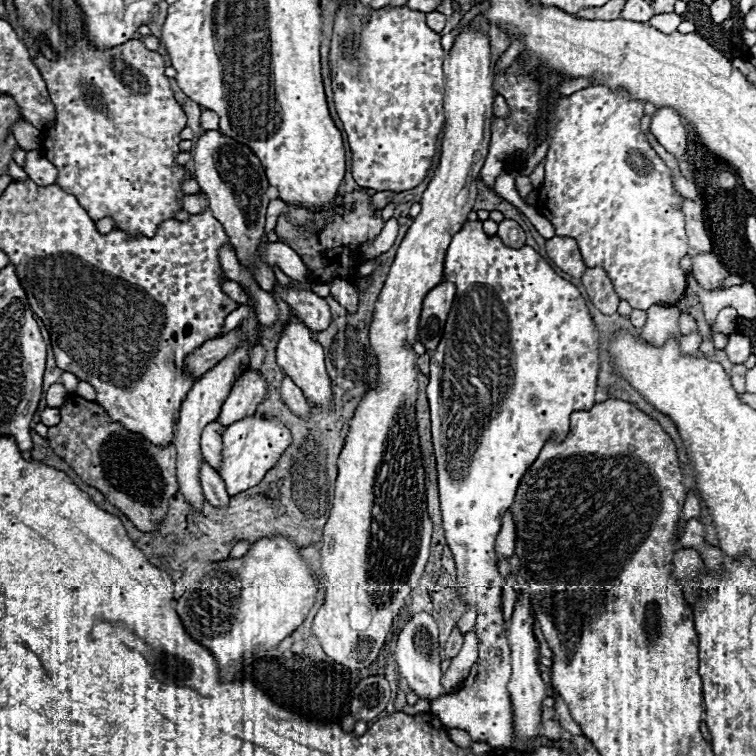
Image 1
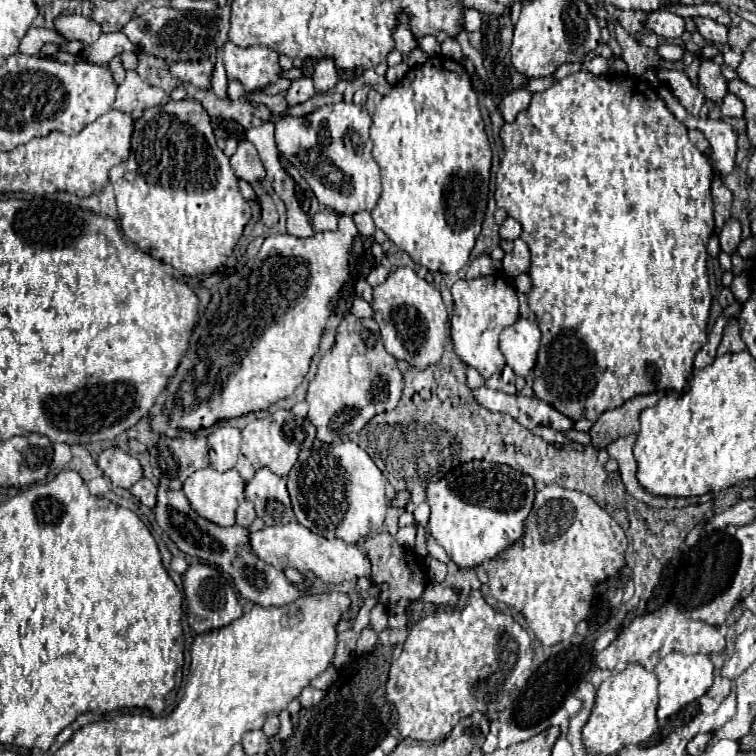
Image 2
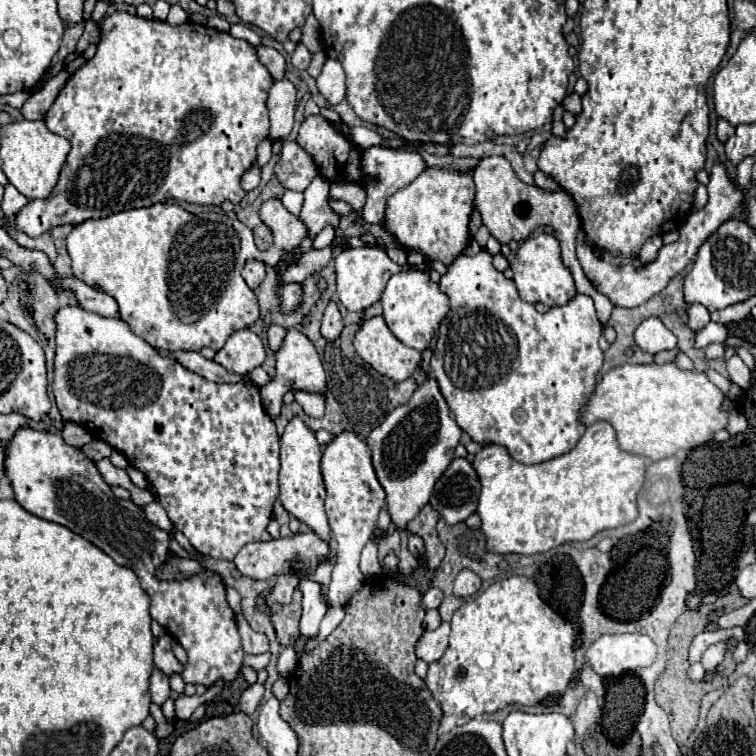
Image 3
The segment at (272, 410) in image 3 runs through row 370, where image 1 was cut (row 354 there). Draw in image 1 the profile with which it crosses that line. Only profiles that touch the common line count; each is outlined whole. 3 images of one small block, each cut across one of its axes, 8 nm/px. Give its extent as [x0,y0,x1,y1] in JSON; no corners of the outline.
[276,316,334,410]

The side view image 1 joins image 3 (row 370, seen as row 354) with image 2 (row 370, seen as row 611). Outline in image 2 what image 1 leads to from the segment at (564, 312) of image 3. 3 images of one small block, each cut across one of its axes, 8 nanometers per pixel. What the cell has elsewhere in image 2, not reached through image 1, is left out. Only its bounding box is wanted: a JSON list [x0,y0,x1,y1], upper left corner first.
[450,276,518,378]

